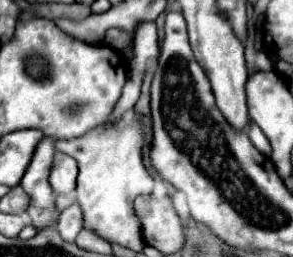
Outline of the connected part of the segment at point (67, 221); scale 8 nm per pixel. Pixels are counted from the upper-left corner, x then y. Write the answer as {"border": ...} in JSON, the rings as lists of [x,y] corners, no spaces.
{"border":[[[69,205],[67,209],[61,211],[57,229],[59,229],[59,233],[61,233],[61,237],[65,241],[75,241],[81,227],[83,225],[81,225],[81,209],[79,209],[79,205]]]}

